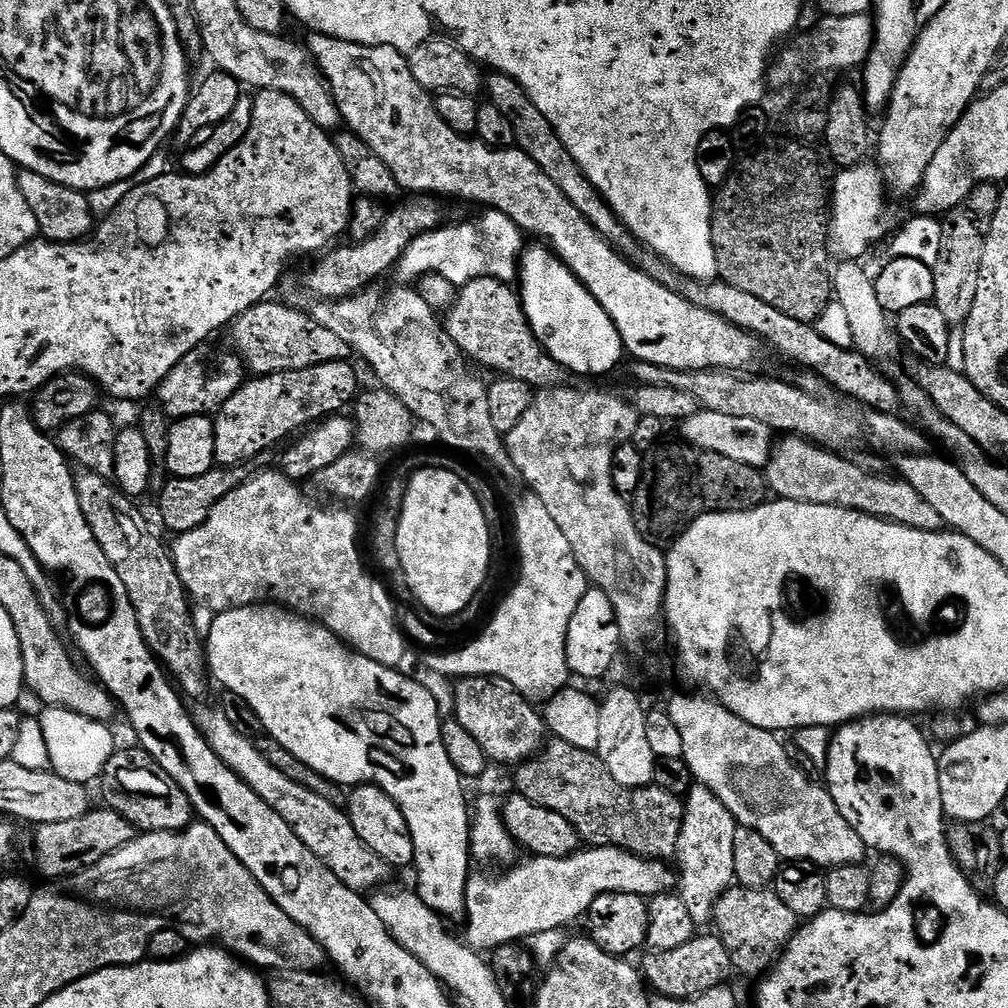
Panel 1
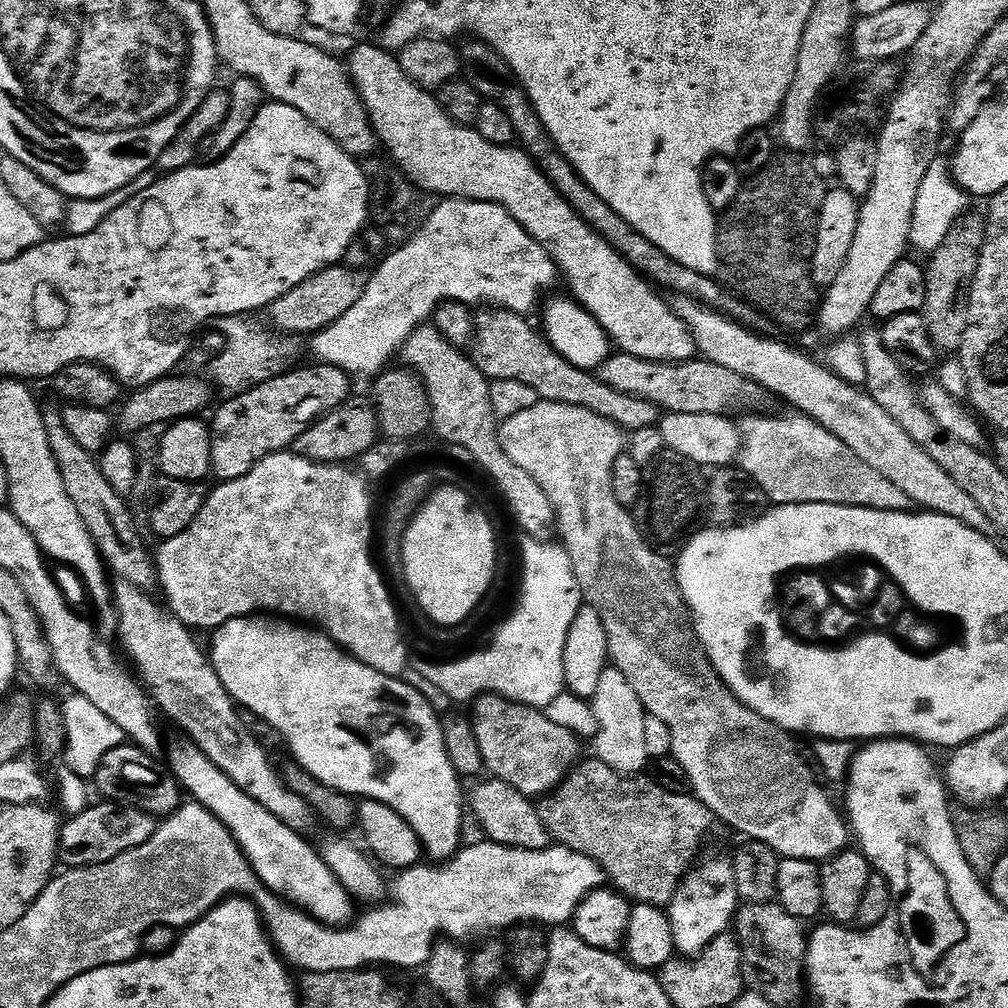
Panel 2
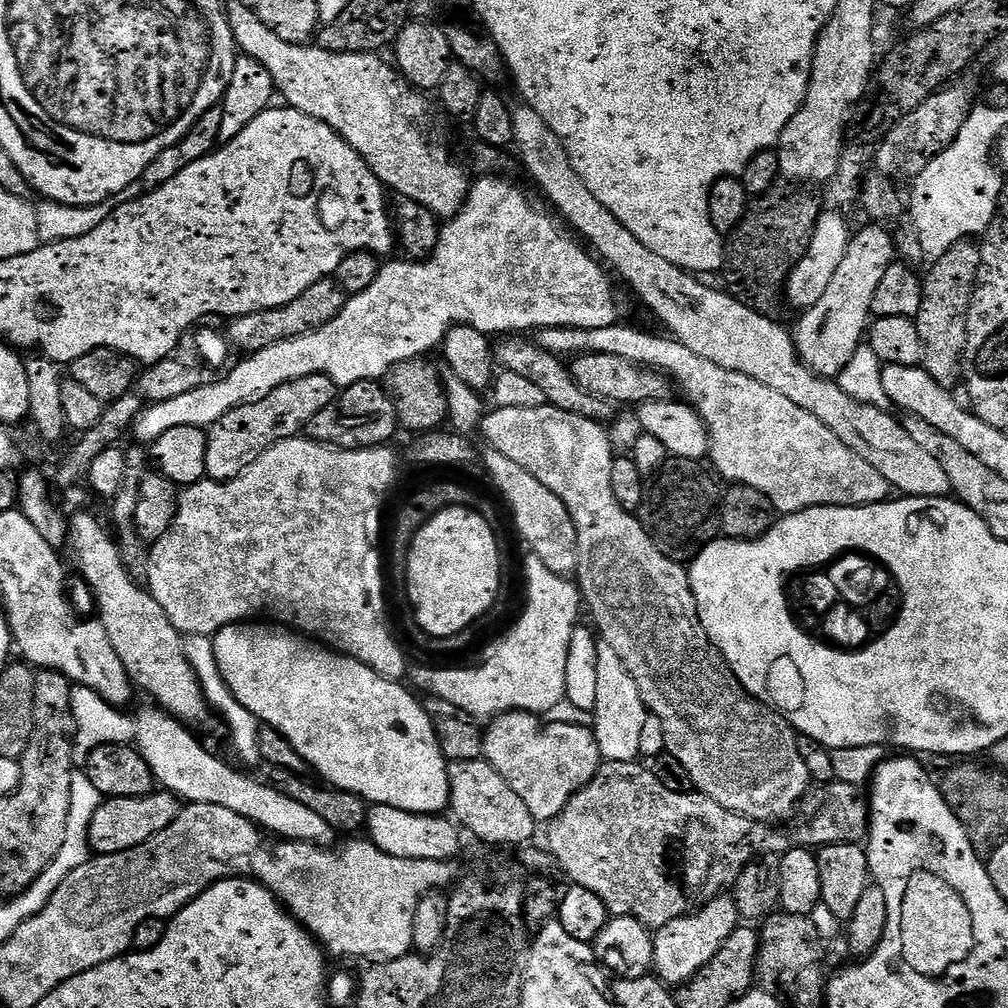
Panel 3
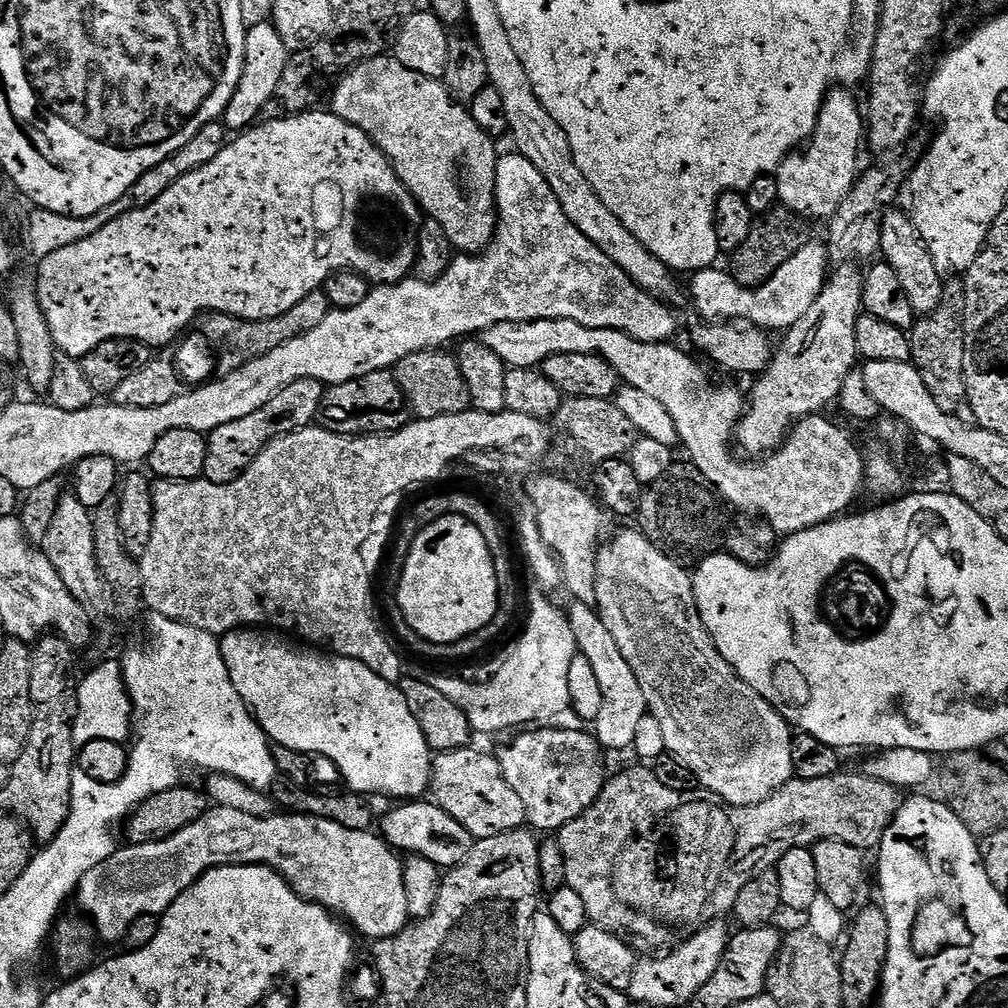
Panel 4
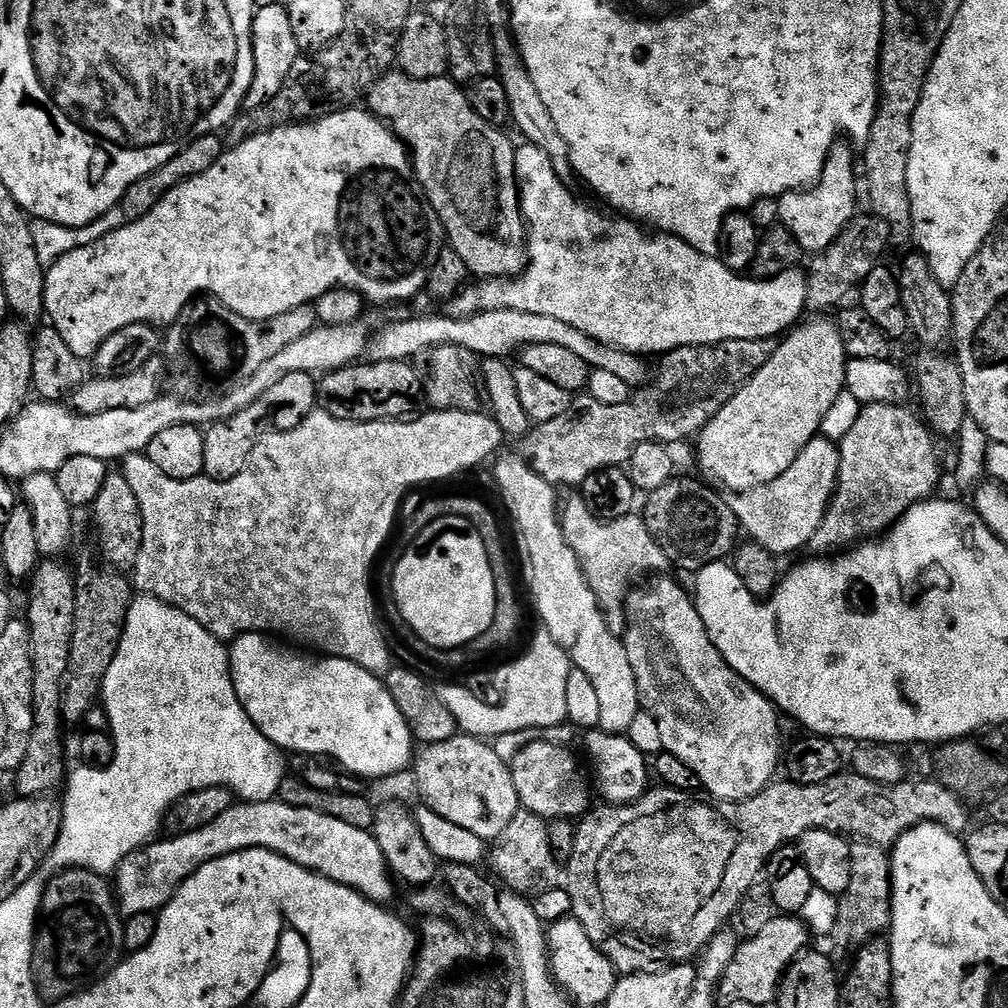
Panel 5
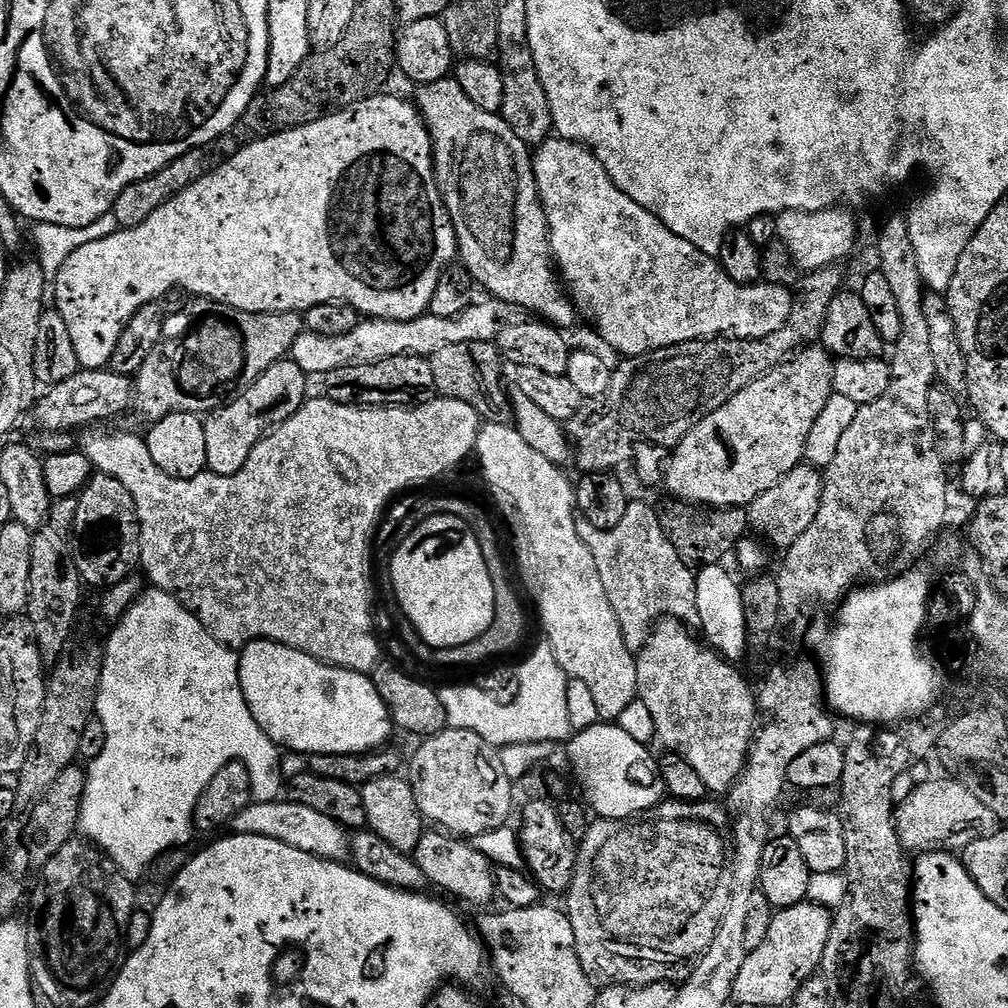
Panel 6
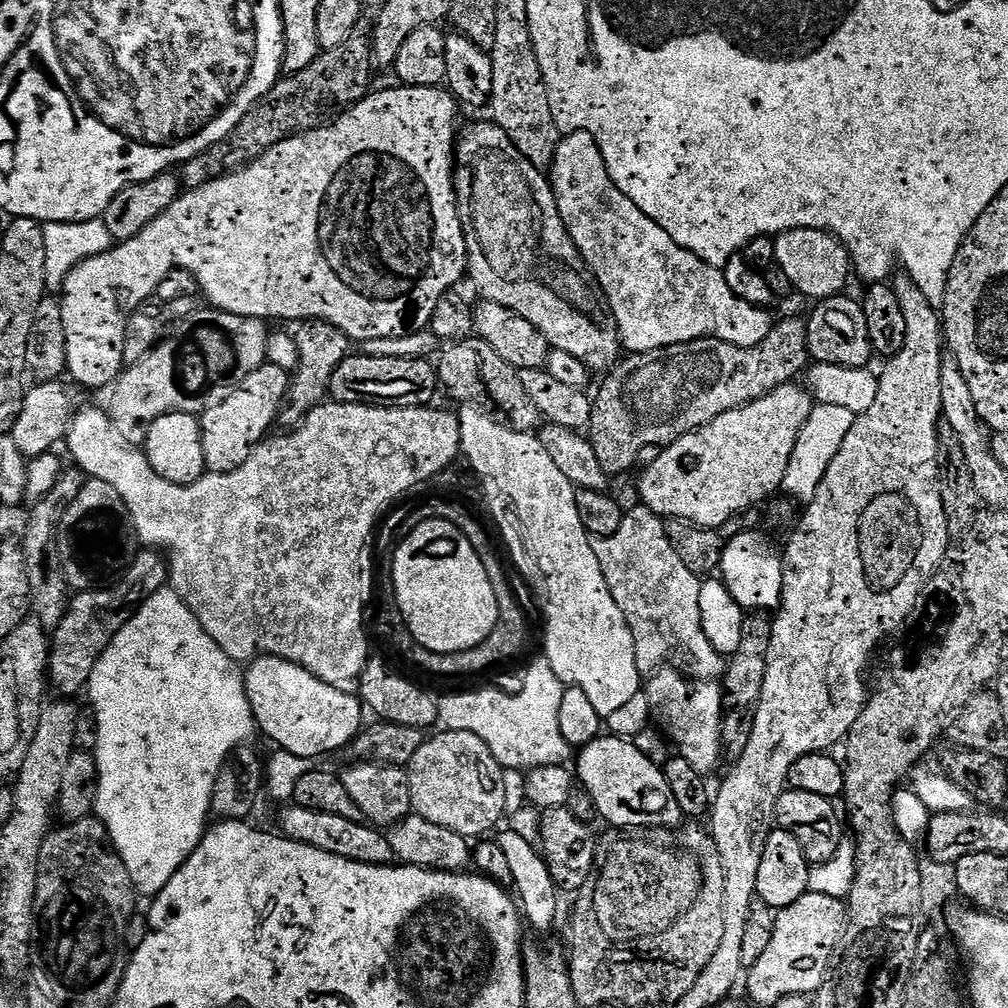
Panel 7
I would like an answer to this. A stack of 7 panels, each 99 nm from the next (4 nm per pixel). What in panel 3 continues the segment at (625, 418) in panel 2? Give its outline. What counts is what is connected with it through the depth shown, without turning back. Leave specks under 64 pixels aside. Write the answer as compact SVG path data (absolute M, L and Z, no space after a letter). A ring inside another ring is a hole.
M512 334L501 340L504 341L501 344L497 343L494 348L495 363L503 371L523 374L528 381L534 382L540 387L542 394L546 394L548 403L554 405L558 410L566 410L566 414L578 414L582 418L601 422L608 422L608 419L618 412L617 405L612 404L609 400L603 400L582 390L582 386L578 386L578 382L574 382L571 367L561 357L550 354L540 347L539 343L532 341L531 344L528 341L531 339L520 334Z

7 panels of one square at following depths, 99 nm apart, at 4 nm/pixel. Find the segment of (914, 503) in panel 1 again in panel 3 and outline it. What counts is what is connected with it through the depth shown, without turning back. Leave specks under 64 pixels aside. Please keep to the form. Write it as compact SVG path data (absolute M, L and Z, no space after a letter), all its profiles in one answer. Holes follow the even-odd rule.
M617 322L605 328L541 328L538 343L547 352L558 357L568 358L585 352L618 354L618 358L626 358L646 368L659 370L675 387L676 384L680 387L679 395L694 406L697 414L704 419L704 425L708 427L708 456L713 464L711 467L717 473L720 471L732 484L754 486L754 490L766 494L777 513L801 512L807 508L822 506L857 508L867 504L882 504L889 499L890 486L886 478L882 478L882 474L878 474L878 470L874 470L874 466L870 466L866 458L858 458L858 454L854 454L854 450L850 450L850 446L846 446L846 442L842 442L842 438L838 438L834 430L826 430L826 426L822 426L822 422L818 422L818 418L814 418L810 410L794 406L790 398L778 394L778 390L770 390L770 386L755 378L746 378L746 374L738 374L706 358L698 358L694 350L686 350L686 346L682 346L677 340L664 336L655 336L640 328L627 328L624 322Z

